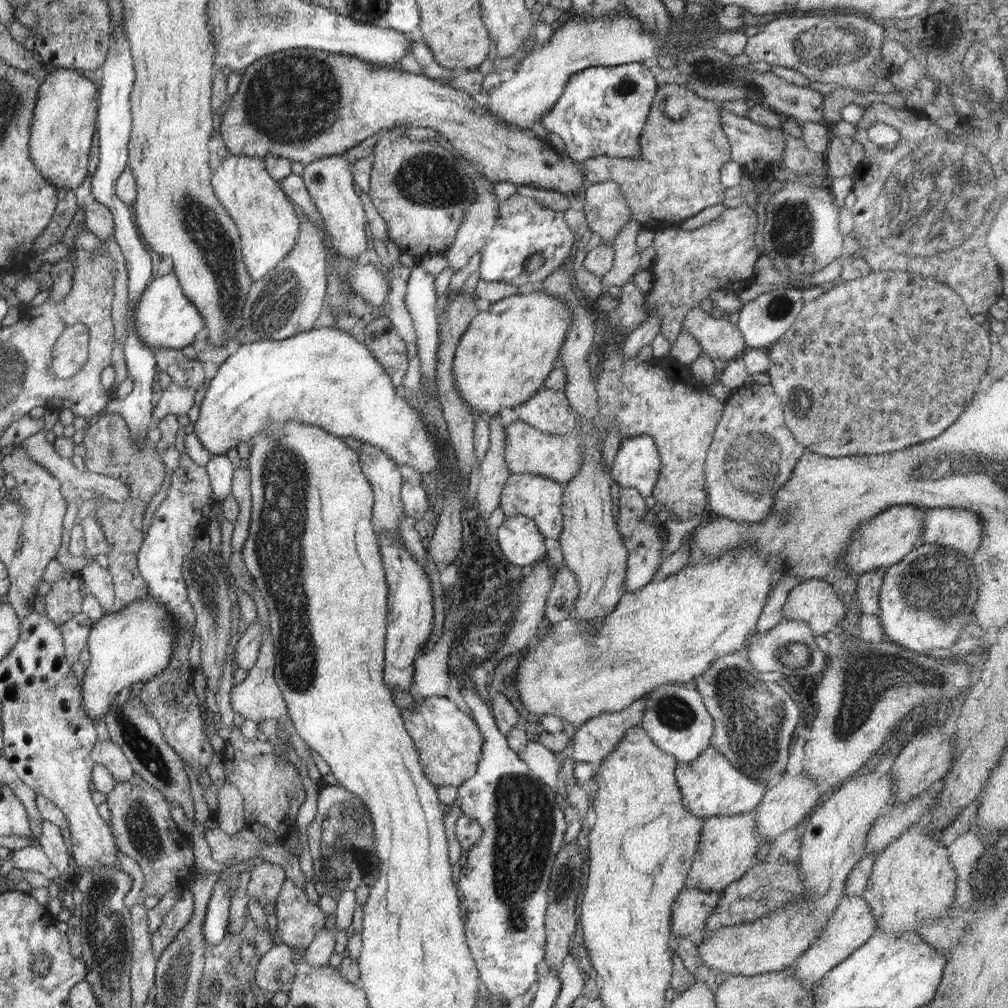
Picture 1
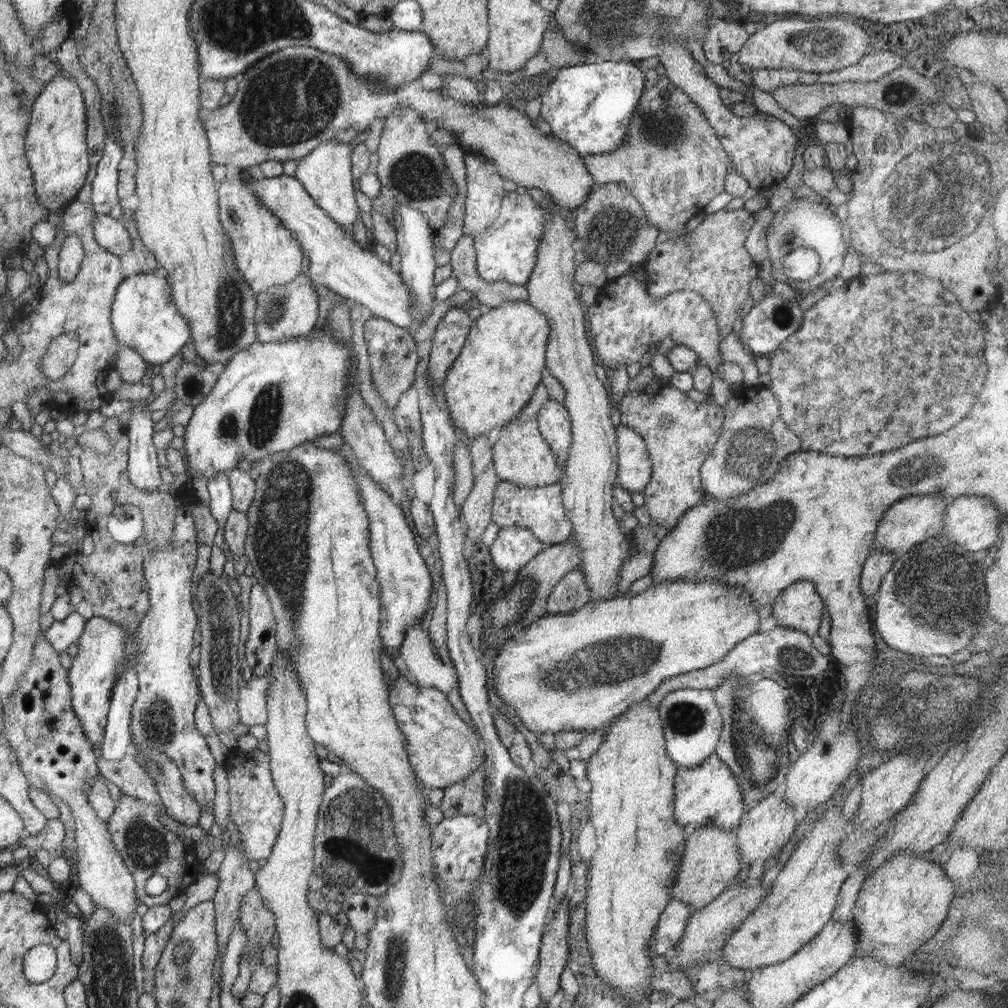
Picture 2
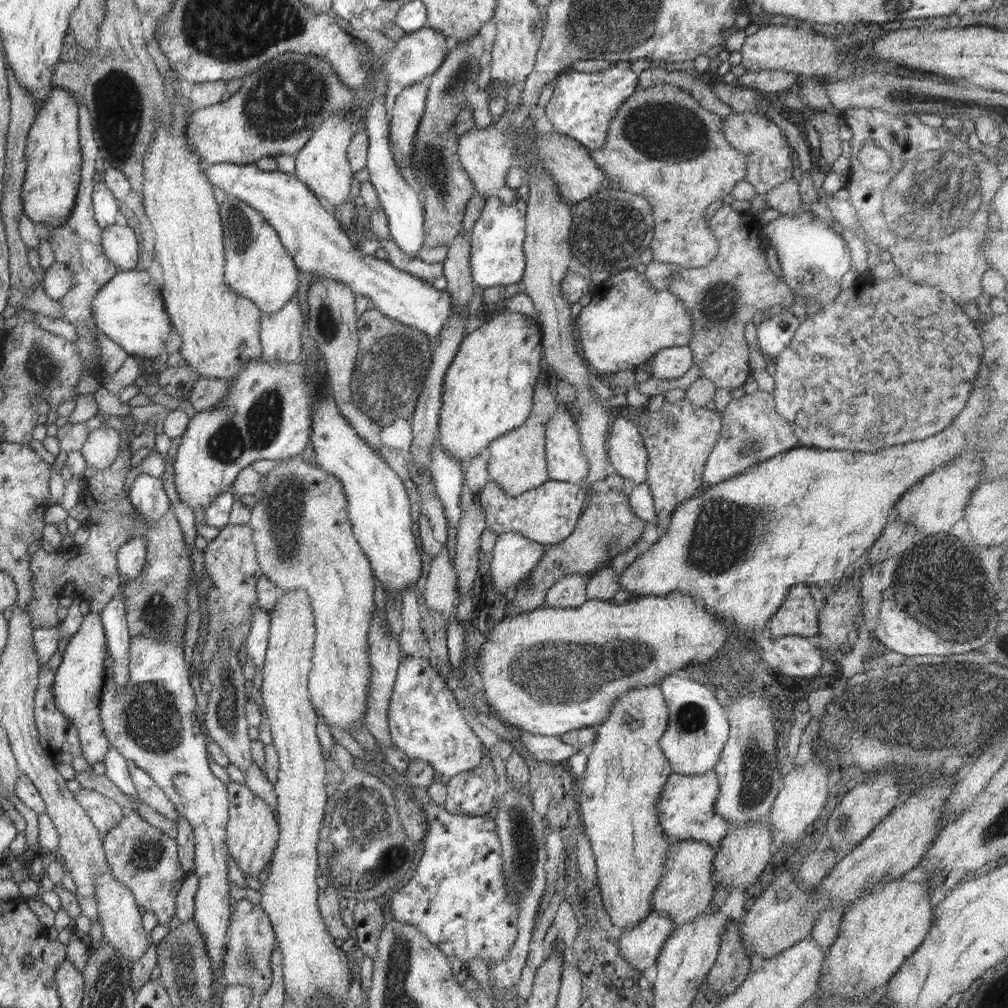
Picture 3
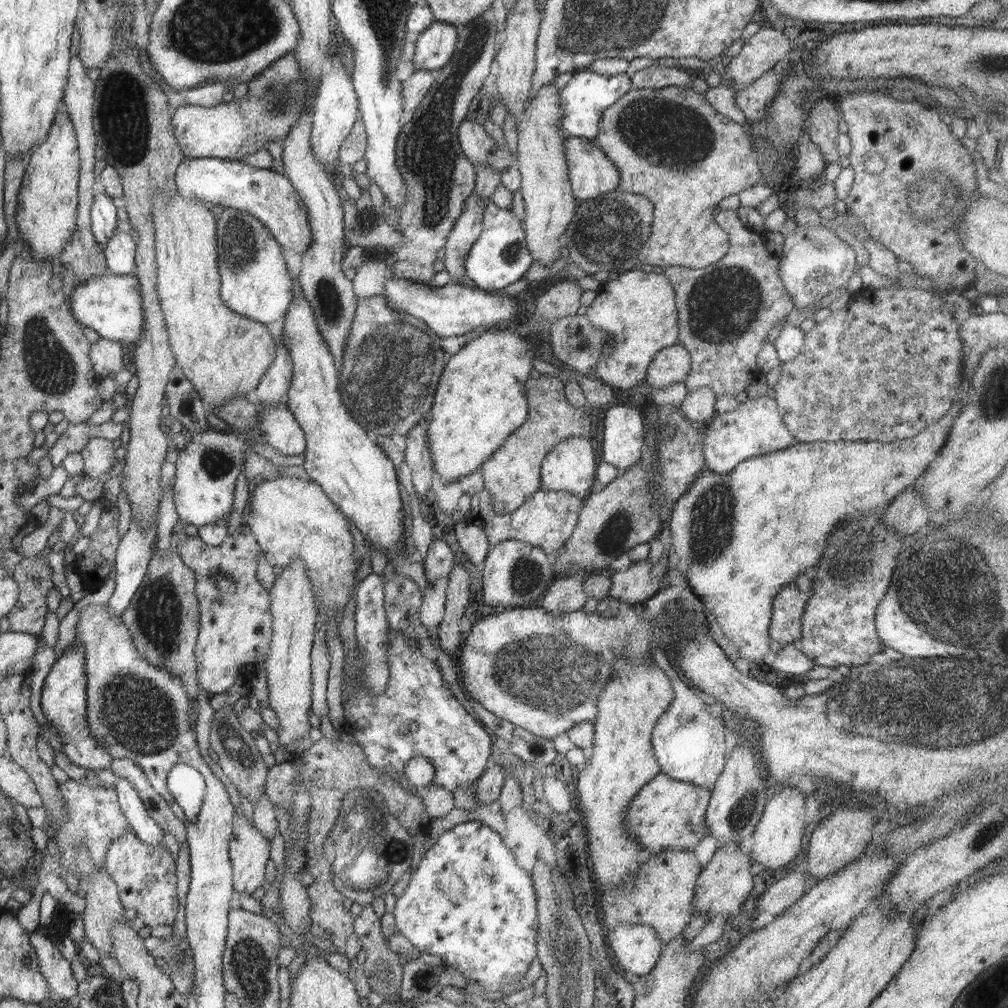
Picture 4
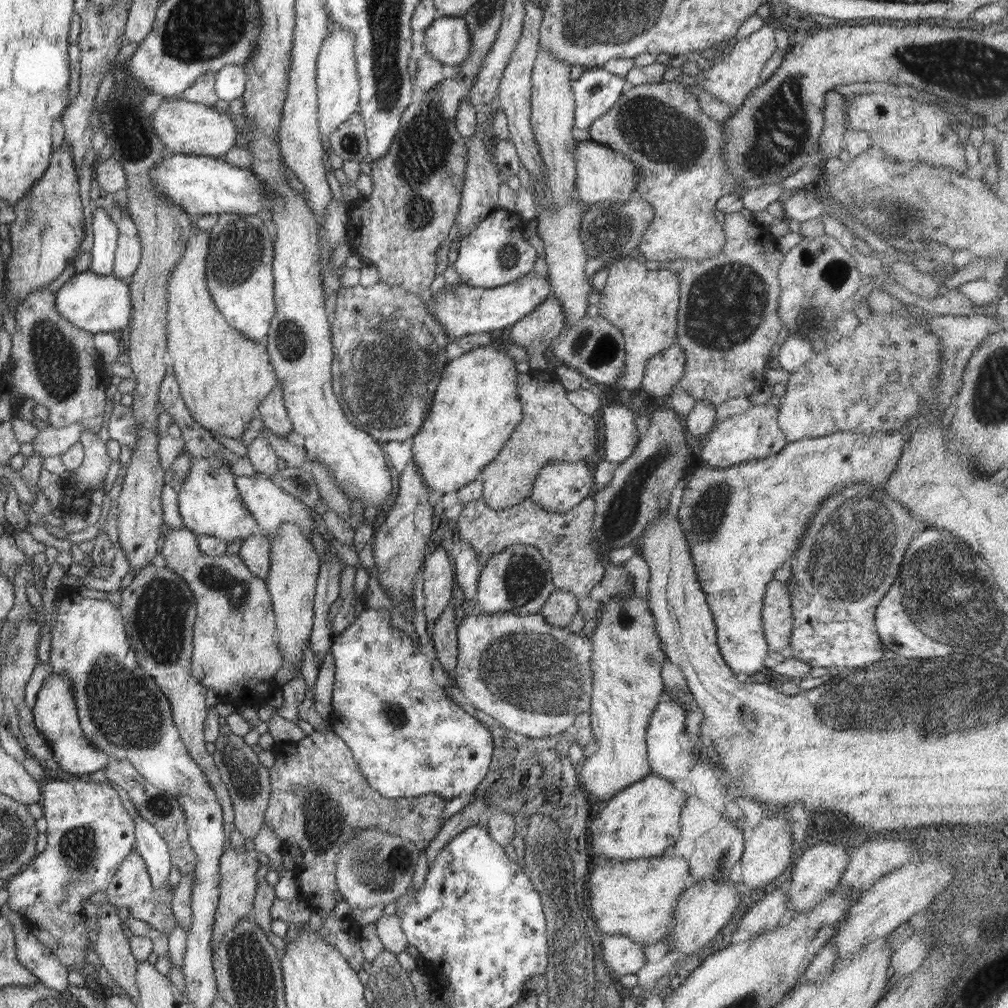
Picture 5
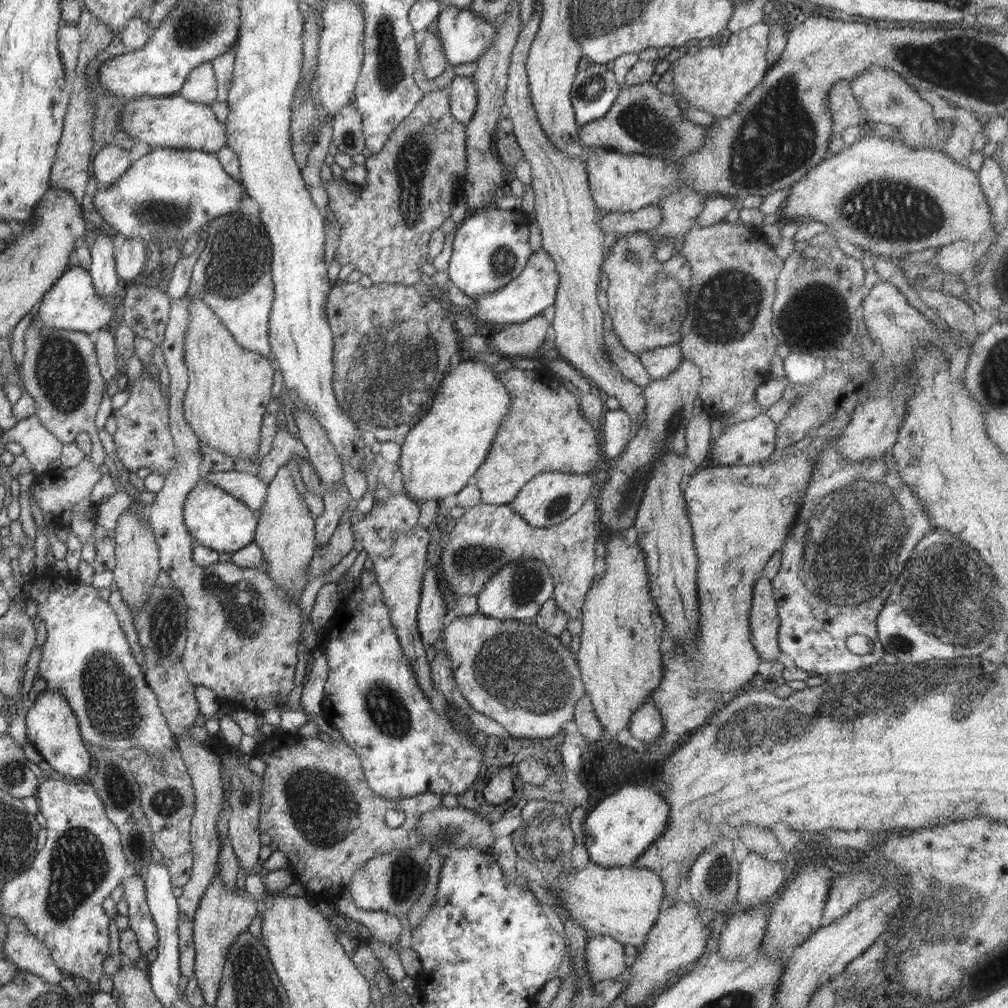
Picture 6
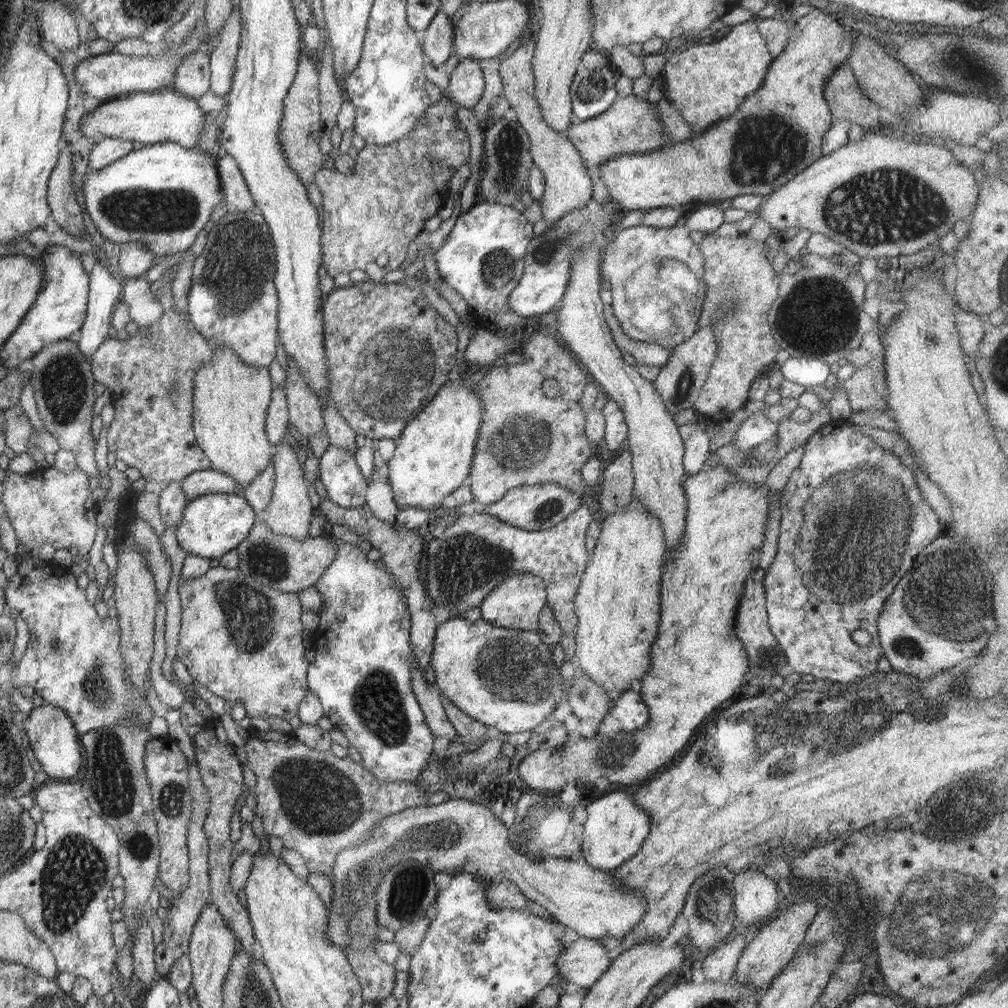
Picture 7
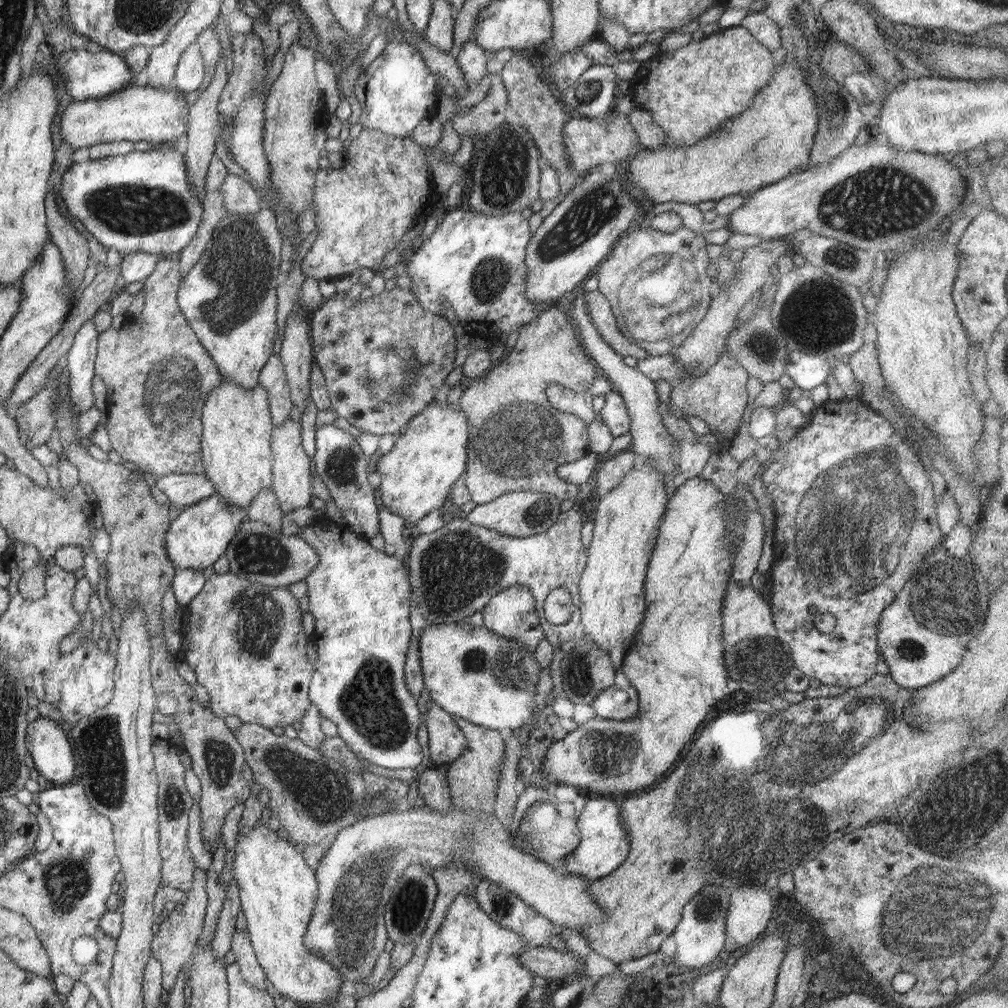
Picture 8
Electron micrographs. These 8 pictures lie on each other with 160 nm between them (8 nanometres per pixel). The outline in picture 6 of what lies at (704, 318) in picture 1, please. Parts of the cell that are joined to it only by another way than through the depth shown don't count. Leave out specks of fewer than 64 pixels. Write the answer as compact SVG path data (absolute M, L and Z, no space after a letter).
M634 232L621 236L604 256L601 266L602 276L609 279L610 287L606 291L609 300L608 314L612 318L613 331L630 352L638 354L642 350L661 346L676 345L681 340L680 327L688 310L688 293L692 283L692 269L680 253L679 247L671 258L660 262L654 257L655 249L661 245L647 232Z

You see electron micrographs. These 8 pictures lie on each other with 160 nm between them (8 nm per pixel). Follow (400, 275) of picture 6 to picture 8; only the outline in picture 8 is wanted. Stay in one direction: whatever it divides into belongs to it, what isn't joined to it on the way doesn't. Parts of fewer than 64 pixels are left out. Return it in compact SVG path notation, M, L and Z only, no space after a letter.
M362 130L354 140L352 144L348 146L348 150L344 152L344 168L331 169L331 168L320 168L315 177L315 188L313 194L313 209L315 212L315 223L318 226L318 234L316 234L316 240L314 244L310 246L310 250L306 252L306 257L300 261L300 270L305 274L306 278L315 278L321 281L322 279L336 280L338 278L346 277L354 270L358 268L370 268L375 273L381 273L382 270L381 262L384 260L384 256L390 251L394 250L399 246L399 242L402 242L406 231L414 224L414 222L420 220L422 216L428 217L431 211L440 204L441 196L438 191L432 190L435 187L434 176L430 170L430 164L427 158L425 158L426 148L420 147L420 145L414 143L411 137L407 138L396 138L396 136L390 136L390 134L380 134L378 130Z

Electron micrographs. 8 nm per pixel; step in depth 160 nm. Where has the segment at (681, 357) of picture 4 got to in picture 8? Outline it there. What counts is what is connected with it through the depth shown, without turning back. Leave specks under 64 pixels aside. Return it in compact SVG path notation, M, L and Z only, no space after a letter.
M599 290L585 292L587 313L591 316L600 336L618 353L636 359L646 358L647 352L634 342L630 342L618 328L617 320L609 300Z

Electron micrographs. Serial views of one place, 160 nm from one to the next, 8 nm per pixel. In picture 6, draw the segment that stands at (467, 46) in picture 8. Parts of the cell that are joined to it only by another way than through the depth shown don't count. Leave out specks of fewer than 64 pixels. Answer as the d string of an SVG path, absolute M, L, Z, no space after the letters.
M456 75L447 90L452 116L460 124L468 124L476 109L477 88L473 78Z

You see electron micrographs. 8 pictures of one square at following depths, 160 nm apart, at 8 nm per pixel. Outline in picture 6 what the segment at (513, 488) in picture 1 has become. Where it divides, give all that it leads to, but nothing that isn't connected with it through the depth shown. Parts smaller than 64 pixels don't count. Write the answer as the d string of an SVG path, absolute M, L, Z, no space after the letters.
M594 492L576 514L544 528L530 526L509 504L480 502L466 508L466 513L459 519L446 523L446 546L440 556L440 579L458 597L477 596L488 579L507 564L534 559L548 567L554 582L554 601L568 615L568 621L580 618L586 594L596 577L594 544L601 526L597 499L597 492Z

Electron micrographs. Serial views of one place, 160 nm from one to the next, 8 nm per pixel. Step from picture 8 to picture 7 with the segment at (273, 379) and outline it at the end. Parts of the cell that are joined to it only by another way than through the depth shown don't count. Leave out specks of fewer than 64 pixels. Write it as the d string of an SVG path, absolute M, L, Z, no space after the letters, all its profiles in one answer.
M274 383L265 426L268 440L273 446L282 442L284 434L288 431L288 424L289 414L286 395L283 392L283 388L276 386Z

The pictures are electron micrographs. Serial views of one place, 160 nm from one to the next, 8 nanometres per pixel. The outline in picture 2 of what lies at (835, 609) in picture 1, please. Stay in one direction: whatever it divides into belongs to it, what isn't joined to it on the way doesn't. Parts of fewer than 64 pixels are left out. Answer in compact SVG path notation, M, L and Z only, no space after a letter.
M799 581L784 589L772 605L772 616L778 627L798 630L811 637L818 635L824 602L815 584Z

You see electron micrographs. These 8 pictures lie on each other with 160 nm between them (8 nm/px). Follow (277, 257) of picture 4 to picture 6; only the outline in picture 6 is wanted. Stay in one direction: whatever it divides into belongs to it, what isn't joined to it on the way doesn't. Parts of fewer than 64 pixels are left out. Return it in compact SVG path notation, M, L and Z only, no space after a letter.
M240 212L228 213L219 216L208 222L206 232L208 233L207 248L199 253L198 260L193 266L191 283L187 290L187 298L199 298L207 303L222 322L227 325L227 329L234 335L236 342L246 350L261 354L272 360L272 366L276 369L272 387L272 398L278 398L280 407L280 392L284 387L284 378L280 367L272 356L271 344L269 341L269 314L272 310L274 300L274 285L271 276L271 242L267 236L267 229L260 218L253 218Z

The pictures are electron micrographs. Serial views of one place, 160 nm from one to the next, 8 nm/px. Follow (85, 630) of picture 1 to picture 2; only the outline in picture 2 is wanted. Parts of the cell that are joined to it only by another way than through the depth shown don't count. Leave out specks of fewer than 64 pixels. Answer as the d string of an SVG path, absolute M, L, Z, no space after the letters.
M75 611L65 620L55 621L42 633L56 652L63 654L72 644L77 643L80 635L84 632L86 622L87 620Z

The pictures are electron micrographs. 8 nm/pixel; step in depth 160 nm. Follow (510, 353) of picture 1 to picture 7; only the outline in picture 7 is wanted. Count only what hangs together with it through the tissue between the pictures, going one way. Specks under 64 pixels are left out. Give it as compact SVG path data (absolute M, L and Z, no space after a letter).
M462 380L459 384L445 384L395 439L396 448L385 471L398 506L441 510L444 498L469 476L479 424L483 421L483 404L475 391L476 386L466 388Z

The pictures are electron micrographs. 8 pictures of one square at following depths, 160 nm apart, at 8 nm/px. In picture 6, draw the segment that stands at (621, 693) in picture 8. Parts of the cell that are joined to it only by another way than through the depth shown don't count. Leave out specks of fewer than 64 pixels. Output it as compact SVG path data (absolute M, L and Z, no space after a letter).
M651 700L644 701L643 705L632 714L629 731L646 746L653 746L657 738L663 735L664 719Z

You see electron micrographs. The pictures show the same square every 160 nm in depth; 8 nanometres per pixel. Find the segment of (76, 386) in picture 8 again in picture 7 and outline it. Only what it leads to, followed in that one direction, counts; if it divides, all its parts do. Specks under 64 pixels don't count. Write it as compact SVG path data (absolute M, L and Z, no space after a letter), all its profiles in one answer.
M98 261L90 275L90 302L80 329L79 349L90 358L108 337L111 316L122 295L120 276Z

